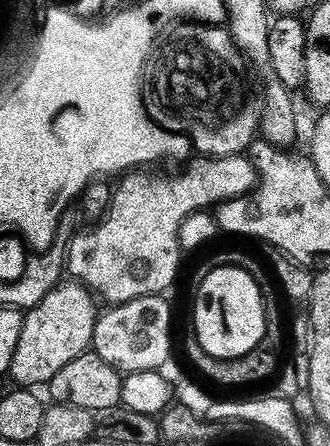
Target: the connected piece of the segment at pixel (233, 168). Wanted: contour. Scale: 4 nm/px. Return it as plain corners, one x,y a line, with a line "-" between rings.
240,154
233,156
208,156
206,158
195,158
191,165
184,172
179,172
176,176
158,176
155,172
147,172
151,170
131,170
126,174
118,177
119,185
114,185
111,194
111,203
105,209
105,215
94,225
95,236
90,236
86,230
83,230
83,240
73,240
67,247
66,271
72,279
87,287
100,301
108,300
108,305
124,304
133,298
141,296
160,295
165,292
175,280
179,272
179,256
181,257
181,249
179,247
179,227
181,222
185,222
185,218
189,218
189,214
194,212
202,212
204,210
214,209
220,204
224,204
227,200
232,200
238,196
246,196
255,186
256,175
255,167
251,161
250,155

